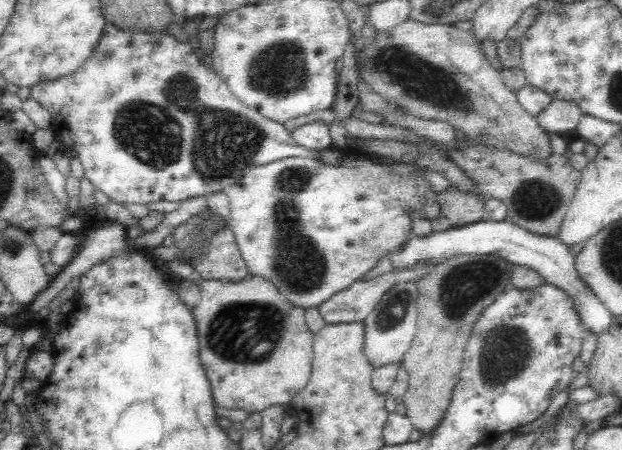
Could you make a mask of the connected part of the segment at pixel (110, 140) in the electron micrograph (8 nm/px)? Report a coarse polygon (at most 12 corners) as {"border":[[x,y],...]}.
{"border":[[106,22],[29,97],[116,203],[321,161],[193,44]]}

